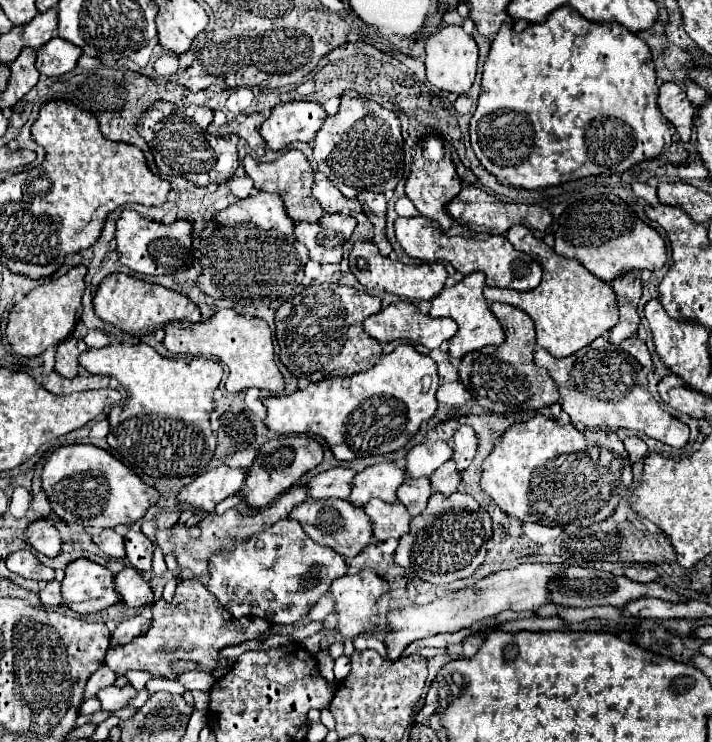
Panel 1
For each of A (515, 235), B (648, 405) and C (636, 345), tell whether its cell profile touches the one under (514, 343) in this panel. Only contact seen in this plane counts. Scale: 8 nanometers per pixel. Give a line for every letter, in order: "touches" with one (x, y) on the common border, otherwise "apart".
A: touches (525, 313)
B: touches (548, 373)
C: apart

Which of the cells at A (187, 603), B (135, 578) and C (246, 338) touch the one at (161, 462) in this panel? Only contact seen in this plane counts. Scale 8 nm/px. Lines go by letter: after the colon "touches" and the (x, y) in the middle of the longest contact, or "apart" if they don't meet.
A: apart
B: apart
C: touches (206, 357)

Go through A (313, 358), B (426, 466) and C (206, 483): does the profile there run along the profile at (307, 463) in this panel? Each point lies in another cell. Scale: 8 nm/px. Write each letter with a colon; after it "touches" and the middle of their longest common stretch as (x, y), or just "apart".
A: apart
B: apart
C: touches (243, 482)

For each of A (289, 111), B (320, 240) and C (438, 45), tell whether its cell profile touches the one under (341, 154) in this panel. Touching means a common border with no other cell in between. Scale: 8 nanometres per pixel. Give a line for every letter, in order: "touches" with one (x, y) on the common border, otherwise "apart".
A: touches (319, 128)
B: apart
C: apart

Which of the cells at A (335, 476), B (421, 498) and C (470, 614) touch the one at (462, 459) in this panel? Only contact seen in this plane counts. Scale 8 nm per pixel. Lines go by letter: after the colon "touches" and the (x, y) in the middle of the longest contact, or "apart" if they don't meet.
A: apart
B: apart
C: apart

